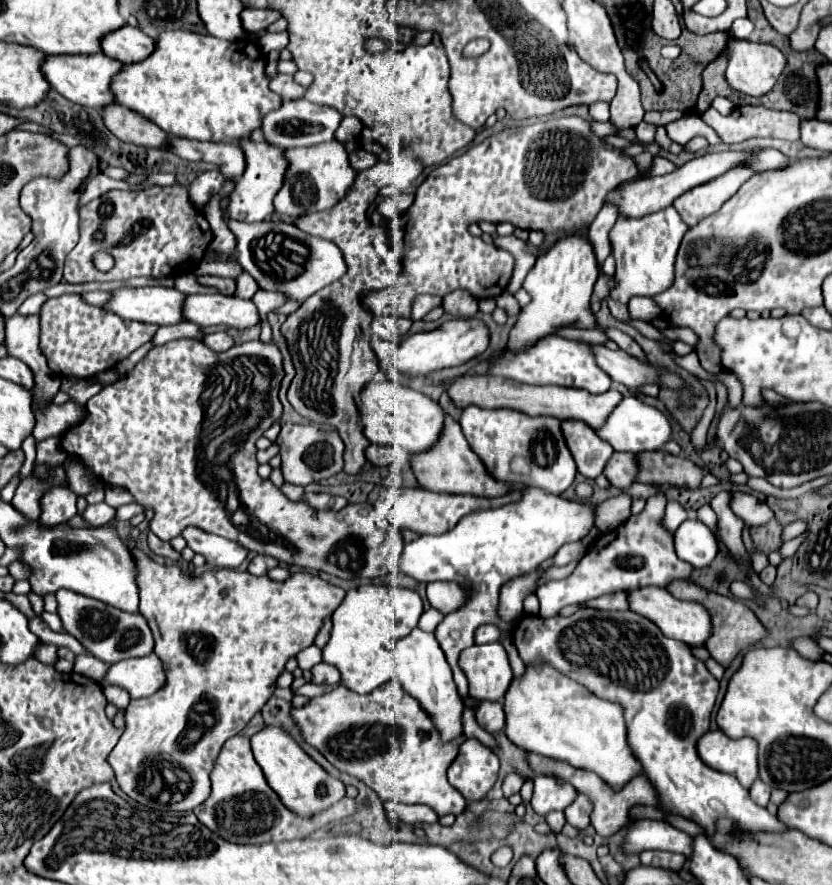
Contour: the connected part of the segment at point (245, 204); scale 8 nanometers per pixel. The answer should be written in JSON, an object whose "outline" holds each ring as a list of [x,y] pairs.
{"outline":[[[241,139],[239,147],[245,153],[245,163],[247,165],[245,165],[245,171],[243,171],[241,179],[237,181],[235,191],[229,197],[227,217],[235,219],[235,221],[243,221],[243,223],[263,221],[263,219],[273,215],[273,197],[281,189],[281,183],[283,183],[283,177],[285,177],[287,159],[283,157],[281,149],[273,149],[267,143],[255,143],[251,139]]]}

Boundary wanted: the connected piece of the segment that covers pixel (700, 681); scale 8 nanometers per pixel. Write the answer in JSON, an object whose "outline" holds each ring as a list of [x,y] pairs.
{"outline":[[[579,609],[571,617],[557,615],[551,619],[525,615],[513,627],[513,643],[517,645],[519,655],[527,665],[535,659],[545,659],[557,671],[565,673],[567,677],[587,687],[599,699],[613,701],[623,707],[629,749],[643,765],[643,771],[647,773],[661,801],[671,813],[681,813],[683,817],[697,821],[709,833],[715,831],[715,821],[721,817],[735,819],[737,829],[747,833],[787,829],[765,807],[755,805],[749,799],[749,791],[743,789],[733,775],[719,773],[699,759],[695,741],[709,731],[709,715],[715,705],[719,683],[707,671],[705,663],[691,655],[689,645],[665,637],[655,623],[633,611],[597,611],[597,609]]]}

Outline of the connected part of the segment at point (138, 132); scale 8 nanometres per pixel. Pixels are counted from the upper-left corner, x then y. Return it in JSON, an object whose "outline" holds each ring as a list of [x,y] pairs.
{"outline":[[[109,103],[101,109],[105,127],[125,143],[135,143],[143,147],[165,147],[165,131],[155,123],[149,123],[143,115],[129,111],[117,103]]]}

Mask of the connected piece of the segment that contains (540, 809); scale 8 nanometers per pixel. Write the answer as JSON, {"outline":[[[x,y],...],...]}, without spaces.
{"outline":[[[535,777],[535,791],[531,797],[531,807],[537,815],[547,817],[551,811],[565,811],[577,797],[573,785],[557,781],[553,777]]]}

